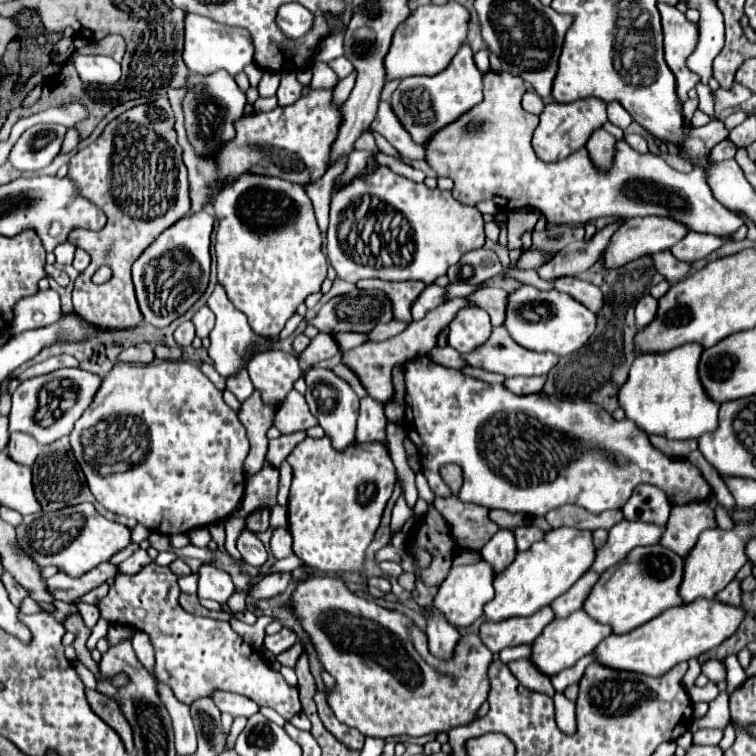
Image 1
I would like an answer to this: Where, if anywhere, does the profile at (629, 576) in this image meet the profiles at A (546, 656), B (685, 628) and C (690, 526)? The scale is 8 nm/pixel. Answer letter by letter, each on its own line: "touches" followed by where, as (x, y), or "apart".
A: touches (597, 621)
B: touches (647, 621)
C: touches (671, 549)

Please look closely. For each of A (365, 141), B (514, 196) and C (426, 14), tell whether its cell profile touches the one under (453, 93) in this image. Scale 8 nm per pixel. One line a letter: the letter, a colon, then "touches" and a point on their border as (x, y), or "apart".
A: apart
B: touches (461, 114)
C: touches (440, 71)

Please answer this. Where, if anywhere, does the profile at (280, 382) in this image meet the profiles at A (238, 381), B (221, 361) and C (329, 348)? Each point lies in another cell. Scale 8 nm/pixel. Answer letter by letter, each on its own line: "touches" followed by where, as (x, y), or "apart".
A: touches (249, 375)
B: touches (257, 350)
C: touches (298, 364)

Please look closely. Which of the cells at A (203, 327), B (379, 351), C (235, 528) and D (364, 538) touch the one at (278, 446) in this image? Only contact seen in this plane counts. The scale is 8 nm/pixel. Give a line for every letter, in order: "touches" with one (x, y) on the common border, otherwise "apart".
A: apart
B: apart
C: apart
D: touches (294, 447)

